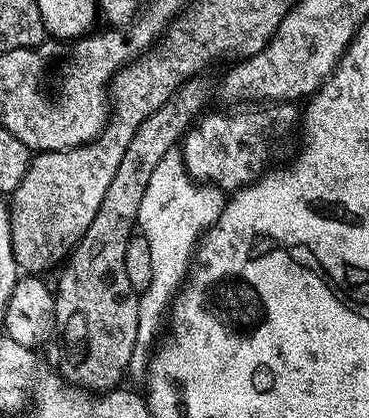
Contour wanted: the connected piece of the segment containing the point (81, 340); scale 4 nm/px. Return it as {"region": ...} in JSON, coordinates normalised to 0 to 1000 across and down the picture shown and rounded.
{"region":[[[531,191],[501,196],[469,222],[461,242],[442,246],[442,256],[377,304],[355,333],[355,352],[344,352],[333,371],[333,390],[322,390],[322,409],[312,409],[312,428],[301,428],[301,447],[290,447],[290,467],[279,467],[279,486],[247,543],[209,579],[206,596],[163,646],[165,665],[149,679],[144,746],[187,856],[168,868],[160,892],[211,931],[304,935],[320,928],[360,864],[382,794],[382,715],[377,694],[355,687],[355,667],[344,667],[344,581],[371,548],[382,478],[420,400],[431,400],[431,380],[442,380],[442,371],[453,371],[453,361],[463,361],[482,344],[480,335],[491,325],[493,335],[547,278],[556,222],[534,201]]]}

